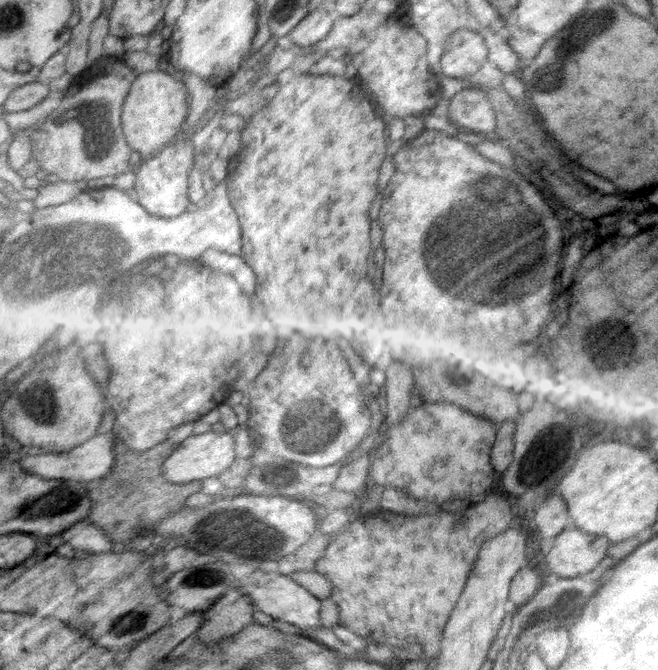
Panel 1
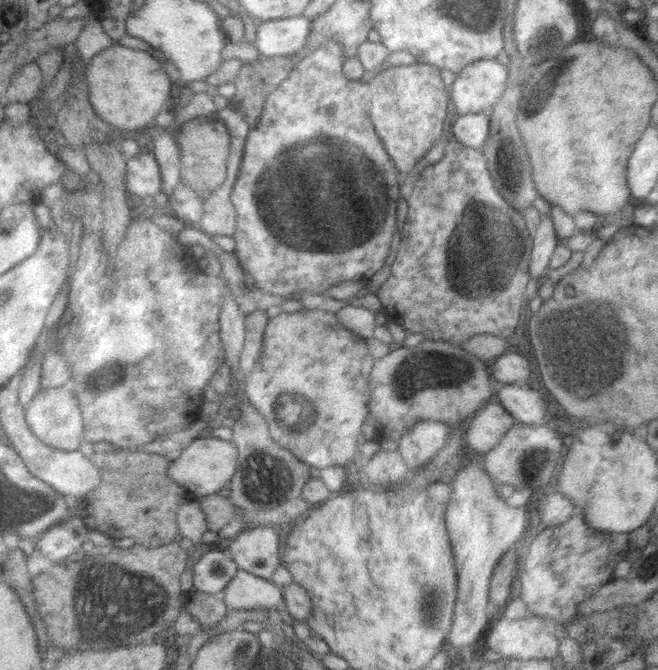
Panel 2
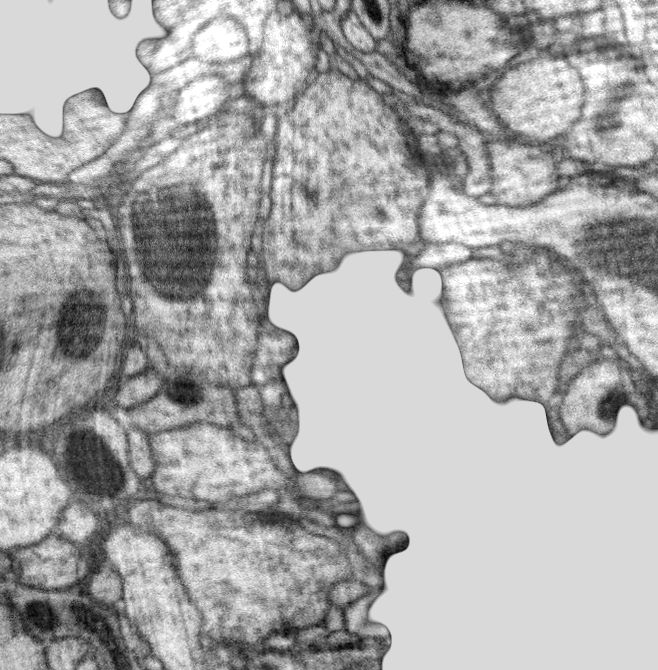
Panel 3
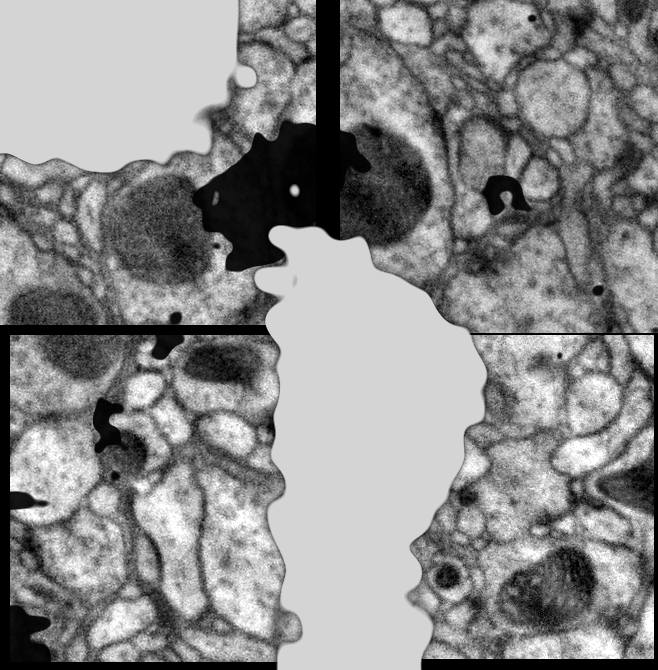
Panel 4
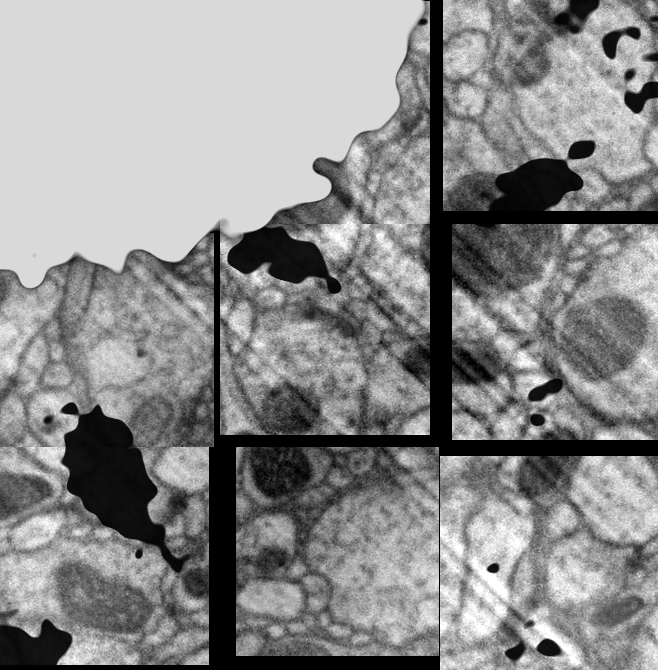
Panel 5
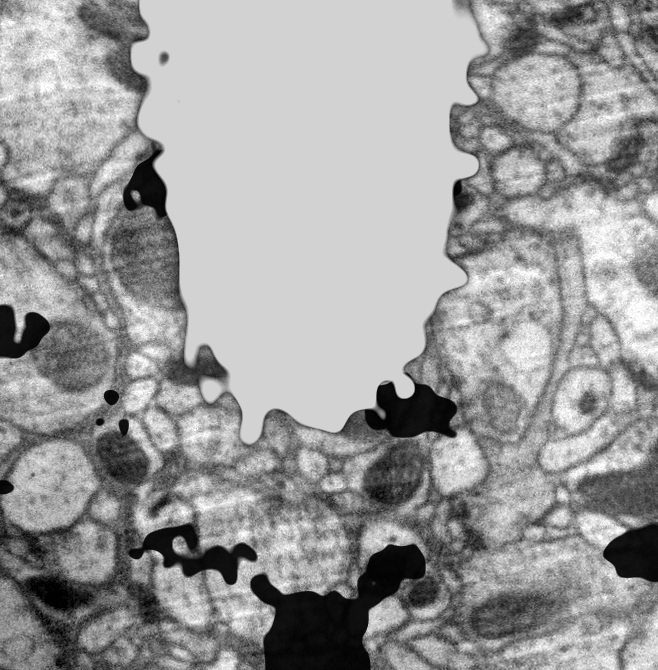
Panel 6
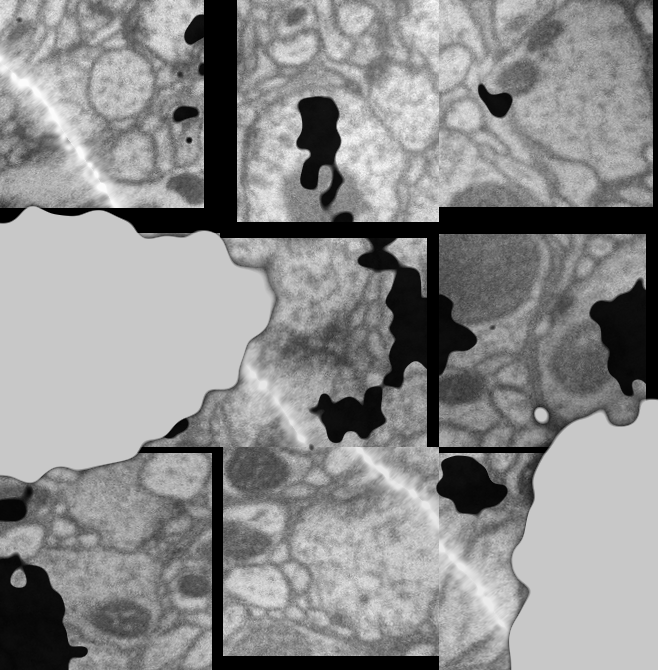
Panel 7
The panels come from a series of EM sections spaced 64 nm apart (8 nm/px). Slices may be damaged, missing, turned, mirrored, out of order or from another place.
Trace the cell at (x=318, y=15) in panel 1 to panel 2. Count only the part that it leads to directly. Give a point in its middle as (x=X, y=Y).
(x=280, y=38)

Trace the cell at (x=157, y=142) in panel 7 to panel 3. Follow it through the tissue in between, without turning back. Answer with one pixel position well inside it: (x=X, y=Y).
(x=477, y=185)

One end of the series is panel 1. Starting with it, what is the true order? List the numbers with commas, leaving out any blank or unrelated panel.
1, 3, 7, 6, 5, 4, 2

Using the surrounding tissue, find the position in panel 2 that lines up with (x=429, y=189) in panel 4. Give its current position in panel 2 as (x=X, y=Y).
(x=258, y=192)

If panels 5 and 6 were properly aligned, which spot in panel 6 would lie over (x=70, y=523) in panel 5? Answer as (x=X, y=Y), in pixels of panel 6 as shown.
(x=566, y=522)

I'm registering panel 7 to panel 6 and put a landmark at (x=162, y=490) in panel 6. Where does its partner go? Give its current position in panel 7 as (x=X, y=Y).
(x=505, y=512)

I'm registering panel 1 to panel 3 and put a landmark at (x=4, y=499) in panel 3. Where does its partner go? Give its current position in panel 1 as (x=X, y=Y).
(x=622, y=487)

